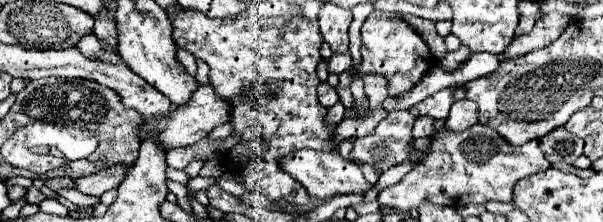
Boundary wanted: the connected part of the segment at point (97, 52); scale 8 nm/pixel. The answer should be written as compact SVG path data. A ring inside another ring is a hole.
M94 34L84 36L84 38L80 40L78 48L80 48L86 56L90 56L90 58L100 58L100 60L106 60L106 62L110 62L110 64L118 64L118 60L120 60L118 54L112 54L112 52L102 50L102 46L100 46L100 42L98 42L98 38L96 38Z

